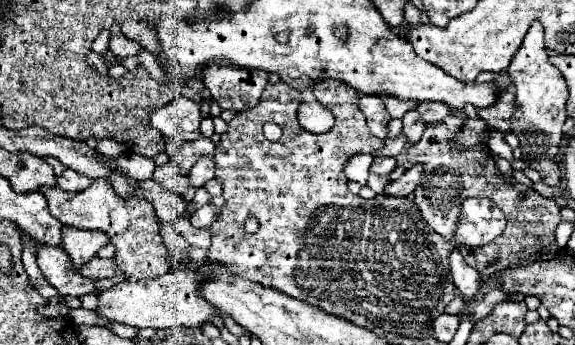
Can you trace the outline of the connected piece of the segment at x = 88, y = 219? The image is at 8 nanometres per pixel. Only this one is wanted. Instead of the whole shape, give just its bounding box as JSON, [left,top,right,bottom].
[41,179,173,279]

